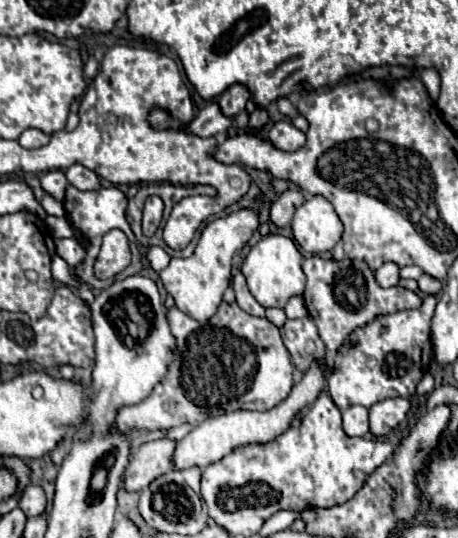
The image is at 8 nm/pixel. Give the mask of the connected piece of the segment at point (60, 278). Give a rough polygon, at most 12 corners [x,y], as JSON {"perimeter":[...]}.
{"perimeter":[[57,254],[52,257],[55,281],[76,288],[80,282],[71,276],[69,265]]}

